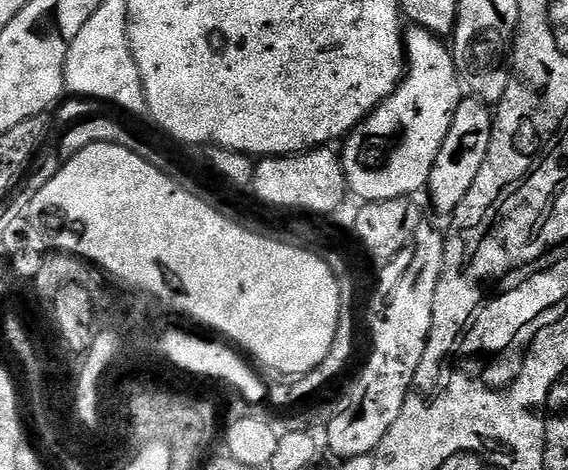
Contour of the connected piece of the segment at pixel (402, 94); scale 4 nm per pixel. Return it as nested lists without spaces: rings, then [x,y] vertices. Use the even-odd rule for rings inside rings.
[[[410,27],[405,30],[404,33],[404,61],[405,69],[404,76],[400,84],[394,89],[394,94],[390,96],[386,101],[381,101],[372,112],[370,112],[363,121],[351,132],[346,134],[344,140],[340,145],[340,156],[342,159],[342,170],[346,176],[346,183],[351,194],[354,193],[363,202],[367,201],[387,201],[388,199],[400,199],[401,197],[413,198],[414,193],[418,193],[427,188],[430,183],[430,172],[432,167],[436,163],[436,155],[440,155],[440,147],[444,147],[444,139],[448,135],[448,127],[452,127],[452,115],[456,111],[456,107],[462,102],[464,96],[464,86],[459,78],[458,70],[454,67],[454,54],[448,48],[441,36],[437,33],[429,33],[426,29],[420,29],[417,27]]]

